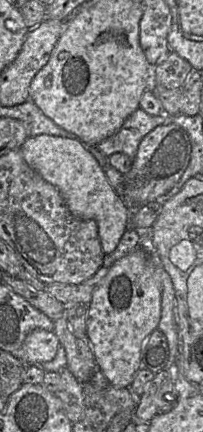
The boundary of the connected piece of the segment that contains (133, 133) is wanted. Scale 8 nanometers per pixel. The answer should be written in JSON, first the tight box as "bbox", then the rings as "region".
{"bbox":[96,107,171,160],"region":[[[139,107],[115,134],[97,144],[96,148],[107,157],[114,153],[123,153],[134,160],[143,137],[157,126],[166,124],[169,116],[171,115],[165,110],[160,115],[153,116]]]}

